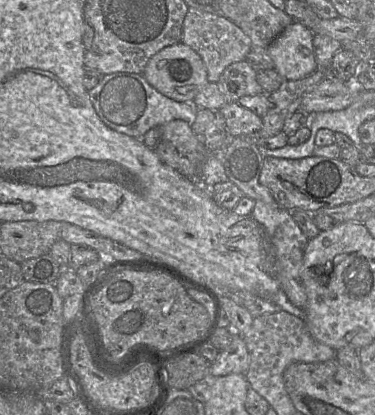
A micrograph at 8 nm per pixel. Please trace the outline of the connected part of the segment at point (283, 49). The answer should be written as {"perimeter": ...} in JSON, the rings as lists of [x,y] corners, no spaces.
{"perimeter":[[[292,22],[267,46],[274,69],[285,81],[302,79],[316,70],[313,36],[311,29]]]}

